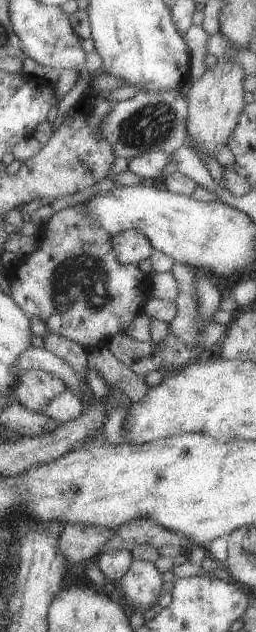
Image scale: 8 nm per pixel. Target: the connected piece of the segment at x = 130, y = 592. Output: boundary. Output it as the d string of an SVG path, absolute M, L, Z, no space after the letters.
M133 559L126 575L117 582L128 609L148 609L157 602L163 588L161 574L155 562Z

